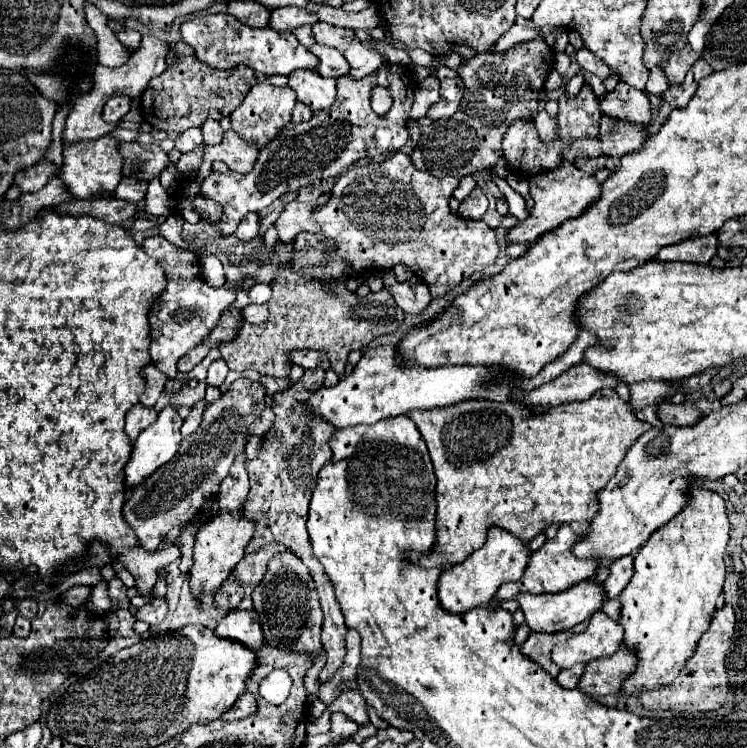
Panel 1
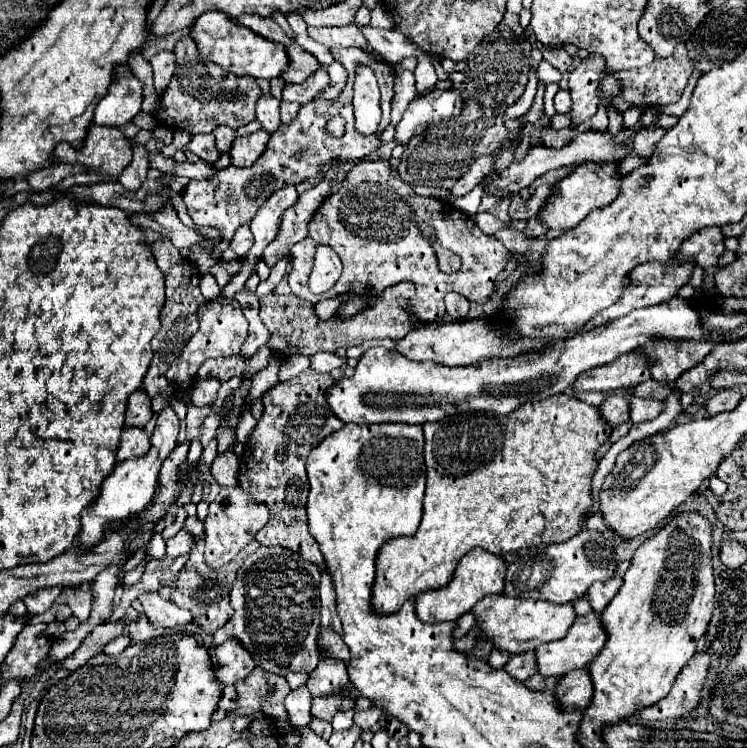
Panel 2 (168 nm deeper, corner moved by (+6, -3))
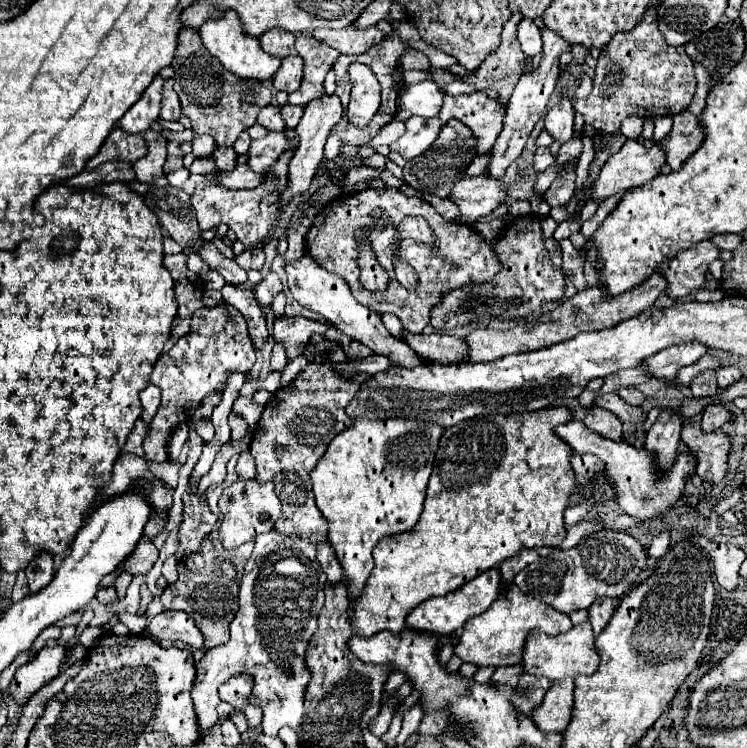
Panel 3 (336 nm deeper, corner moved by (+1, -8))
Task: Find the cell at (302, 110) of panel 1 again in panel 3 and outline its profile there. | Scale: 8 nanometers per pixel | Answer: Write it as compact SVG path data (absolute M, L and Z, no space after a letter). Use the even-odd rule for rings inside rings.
M285 104L281 106L281 114L283 114L283 120L287 124L287 128L295 128L303 116L303 108L301 106L293 106L293 104Z

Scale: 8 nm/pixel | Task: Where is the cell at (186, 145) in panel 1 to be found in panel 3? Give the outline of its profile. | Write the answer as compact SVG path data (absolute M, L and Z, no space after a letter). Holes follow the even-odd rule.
M219 146L219 148L213 150L211 158L213 158L217 170L233 170L233 168L235 168L235 158L237 158L237 154L235 154L233 148Z

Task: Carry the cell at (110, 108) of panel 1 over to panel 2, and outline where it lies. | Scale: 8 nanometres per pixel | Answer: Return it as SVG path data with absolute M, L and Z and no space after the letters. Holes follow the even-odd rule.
M122 67L122 73L118 73L116 81L108 89L108 95L96 105L94 123L112 127L130 123L142 109L142 87L144 83L138 81L126 67Z

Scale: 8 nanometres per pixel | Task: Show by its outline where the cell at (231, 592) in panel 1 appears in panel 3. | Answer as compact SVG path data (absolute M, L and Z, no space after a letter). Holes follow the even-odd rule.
M209 538L203 540L199 552L191 554L191 558L187 558L187 560L179 562L179 568L177 568L179 580L177 580L177 584L167 586L163 590L161 600L167 610L185 610L187 614L191 614L197 628L205 636L205 648L211 650L211 648L225 644L229 640L229 624L235 618L235 612L239 608L239 600L237 600L237 590L231 588L229 580L227 580L227 584L225 582L221 584L219 570L207 570L207 568L233 568L231 562L217 558ZM201 568L205 568L205 570L201 572Z

